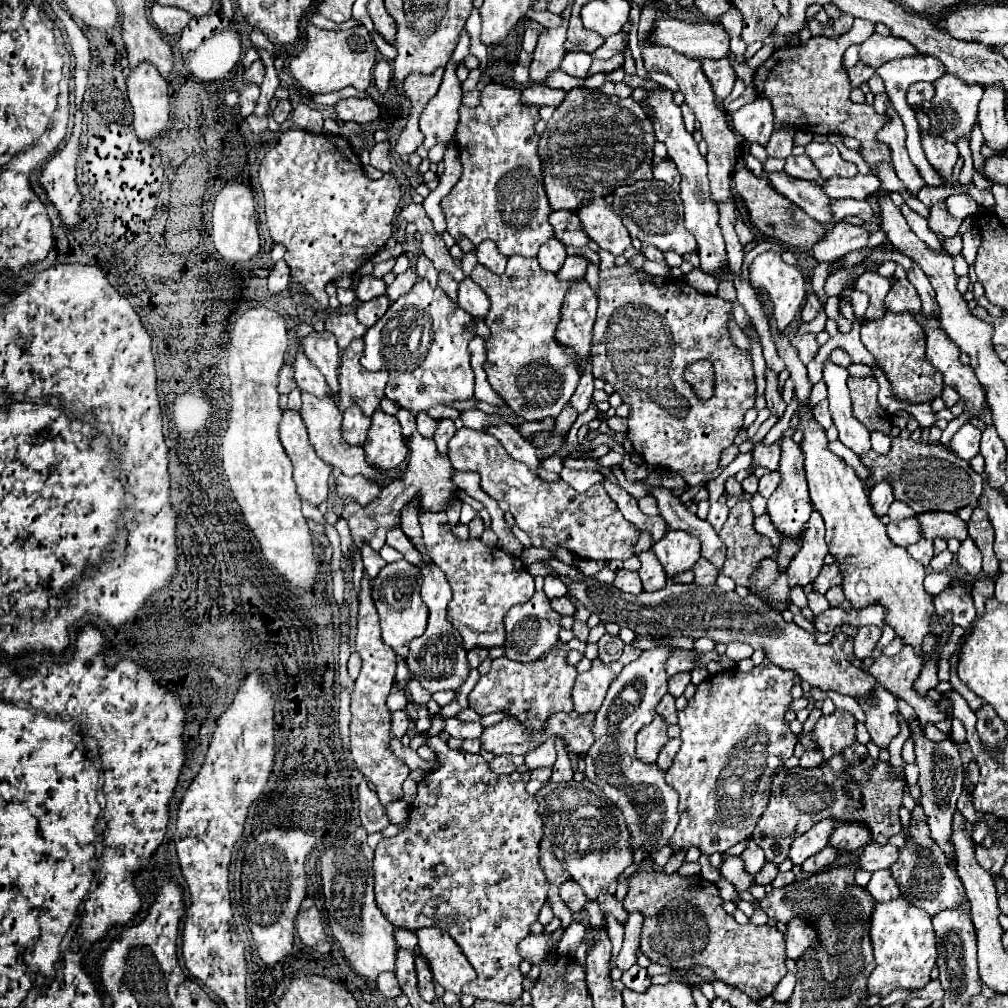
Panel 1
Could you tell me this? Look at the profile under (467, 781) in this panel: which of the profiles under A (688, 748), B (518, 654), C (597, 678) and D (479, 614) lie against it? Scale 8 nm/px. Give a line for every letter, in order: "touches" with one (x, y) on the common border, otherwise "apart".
A: apart
B: apart
C: apart
D: apart

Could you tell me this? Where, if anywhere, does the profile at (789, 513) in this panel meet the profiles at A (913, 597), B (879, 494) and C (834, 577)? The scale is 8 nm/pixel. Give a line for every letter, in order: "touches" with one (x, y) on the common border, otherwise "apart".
A: touches (805, 477)
B: apart
C: apart

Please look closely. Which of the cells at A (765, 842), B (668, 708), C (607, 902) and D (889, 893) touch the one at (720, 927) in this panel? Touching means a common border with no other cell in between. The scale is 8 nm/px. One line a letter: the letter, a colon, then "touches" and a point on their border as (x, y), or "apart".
A: apart
B: apart
C: touches (624, 907)
D: apart

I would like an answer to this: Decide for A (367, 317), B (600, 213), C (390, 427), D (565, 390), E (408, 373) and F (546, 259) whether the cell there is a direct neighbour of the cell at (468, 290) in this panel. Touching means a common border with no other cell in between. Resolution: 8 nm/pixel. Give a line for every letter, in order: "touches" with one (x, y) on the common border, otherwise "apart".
A: apart
B: apart
C: apart
D: touches (484, 293)
E: touches (463, 309)
F: apart

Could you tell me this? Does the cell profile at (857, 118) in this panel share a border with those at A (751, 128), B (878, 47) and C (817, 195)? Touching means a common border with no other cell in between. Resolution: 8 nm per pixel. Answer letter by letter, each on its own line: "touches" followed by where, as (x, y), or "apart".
A: touches (771, 108)
B: touches (866, 39)
C: apart

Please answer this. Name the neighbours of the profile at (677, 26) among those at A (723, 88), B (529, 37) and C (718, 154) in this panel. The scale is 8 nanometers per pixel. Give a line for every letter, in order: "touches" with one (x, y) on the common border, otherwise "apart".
A: touches (712, 59)
B: apart
C: touches (668, 46)

